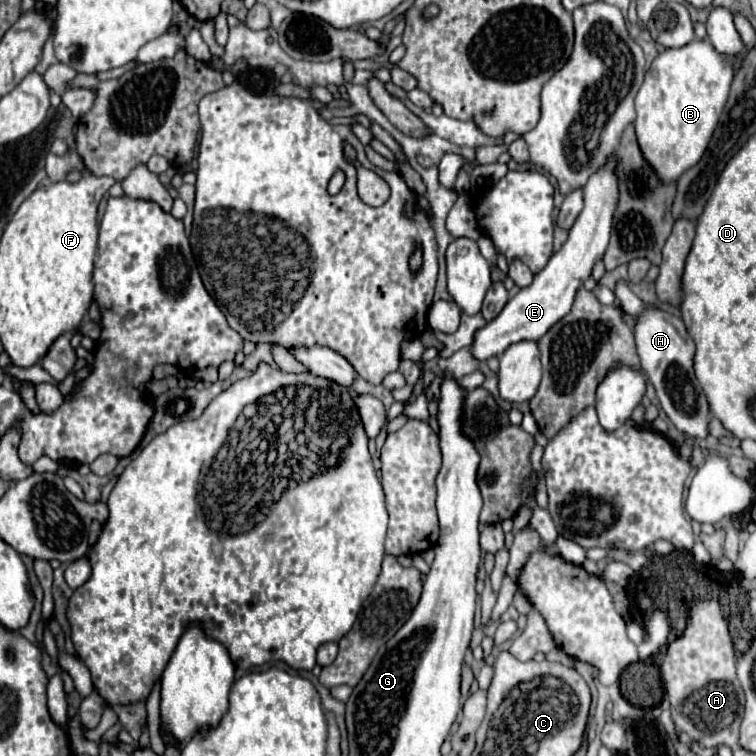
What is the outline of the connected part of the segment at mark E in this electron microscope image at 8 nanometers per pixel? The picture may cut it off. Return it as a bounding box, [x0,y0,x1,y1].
[471,160,617,360]

